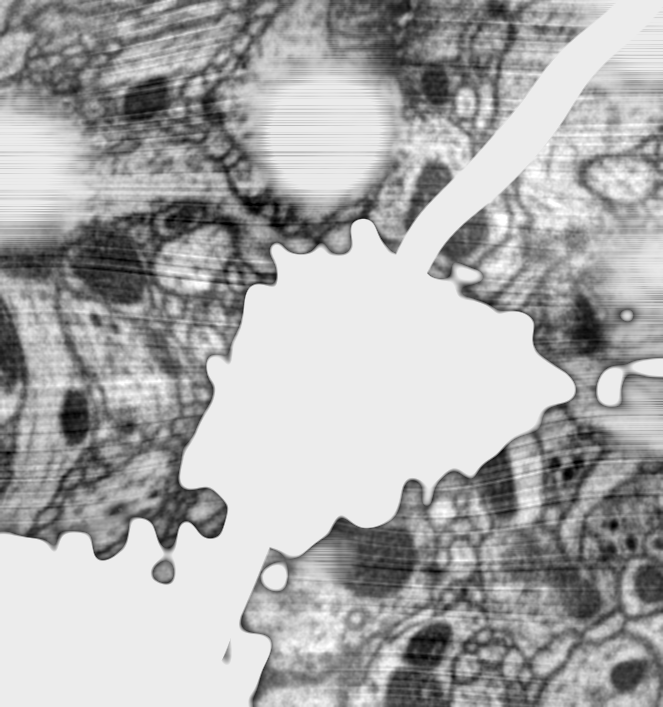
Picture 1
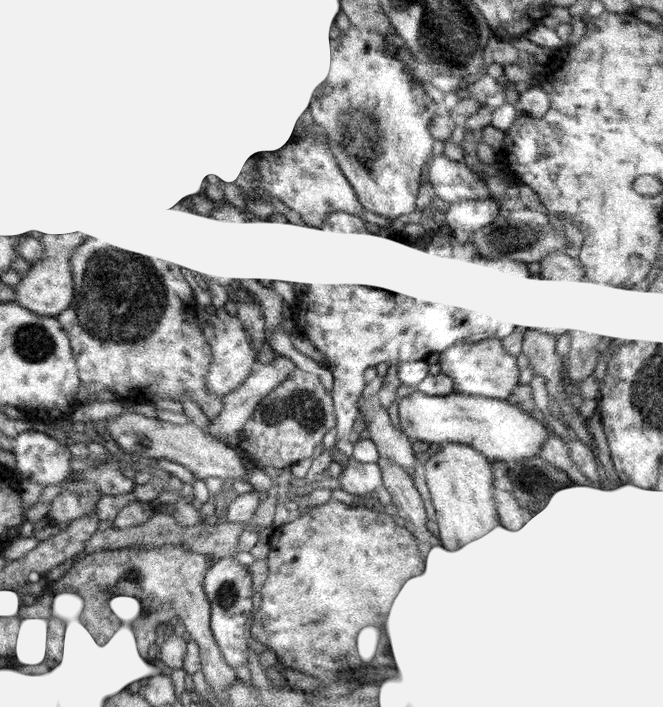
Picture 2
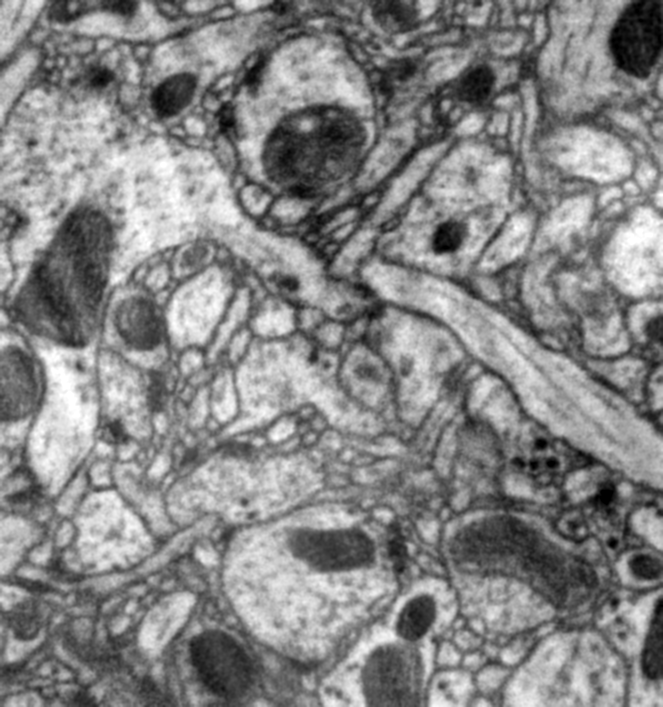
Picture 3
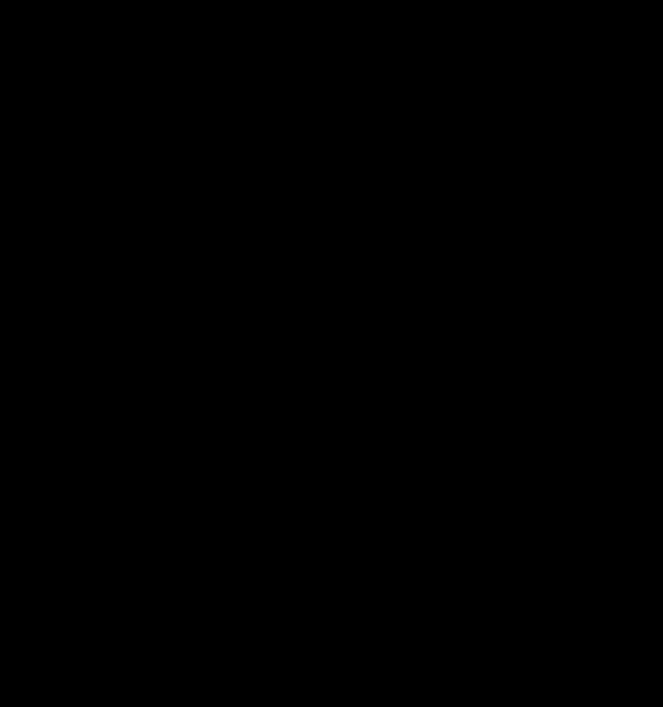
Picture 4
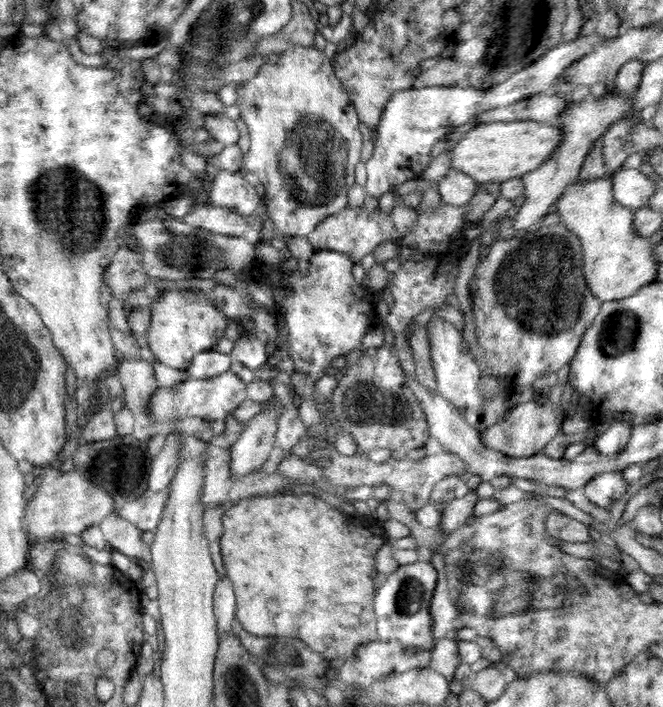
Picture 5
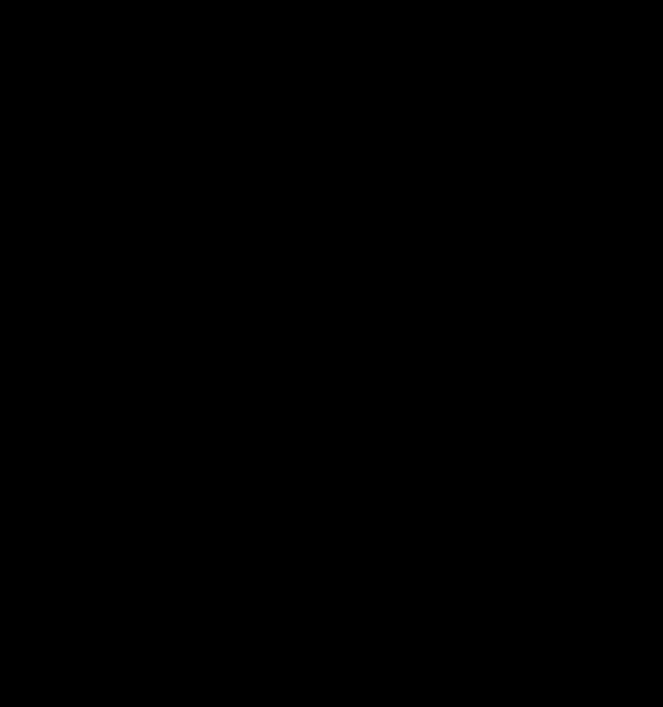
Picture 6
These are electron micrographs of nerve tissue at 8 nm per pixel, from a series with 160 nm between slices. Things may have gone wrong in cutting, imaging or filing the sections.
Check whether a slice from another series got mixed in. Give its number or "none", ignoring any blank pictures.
none

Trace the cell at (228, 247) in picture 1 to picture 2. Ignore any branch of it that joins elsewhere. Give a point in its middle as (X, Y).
(479, 370)

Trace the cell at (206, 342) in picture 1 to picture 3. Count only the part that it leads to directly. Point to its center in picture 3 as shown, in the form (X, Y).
(200, 409)

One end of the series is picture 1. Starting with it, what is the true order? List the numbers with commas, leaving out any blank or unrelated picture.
1, 3, 5, 2

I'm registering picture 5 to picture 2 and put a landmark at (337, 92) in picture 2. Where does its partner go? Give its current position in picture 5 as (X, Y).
(334, 130)

